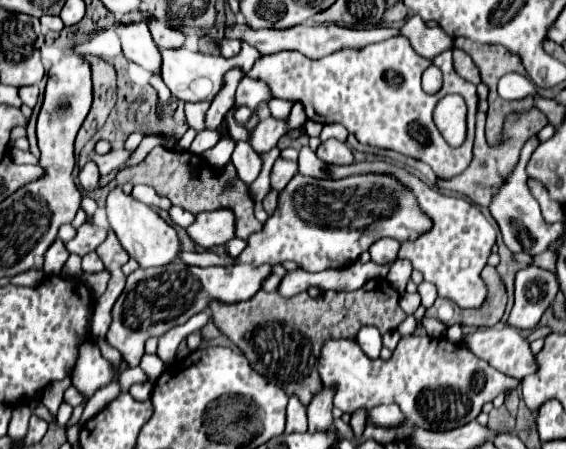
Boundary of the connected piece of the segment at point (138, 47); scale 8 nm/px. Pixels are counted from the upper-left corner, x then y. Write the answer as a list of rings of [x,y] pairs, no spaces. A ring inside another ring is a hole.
[[[114,23],[114,29],[120,37],[122,51],[128,61],[134,61],[148,69],[150,73],[160,73],[160,51],[150,41],[150,31],[144,23]]]

